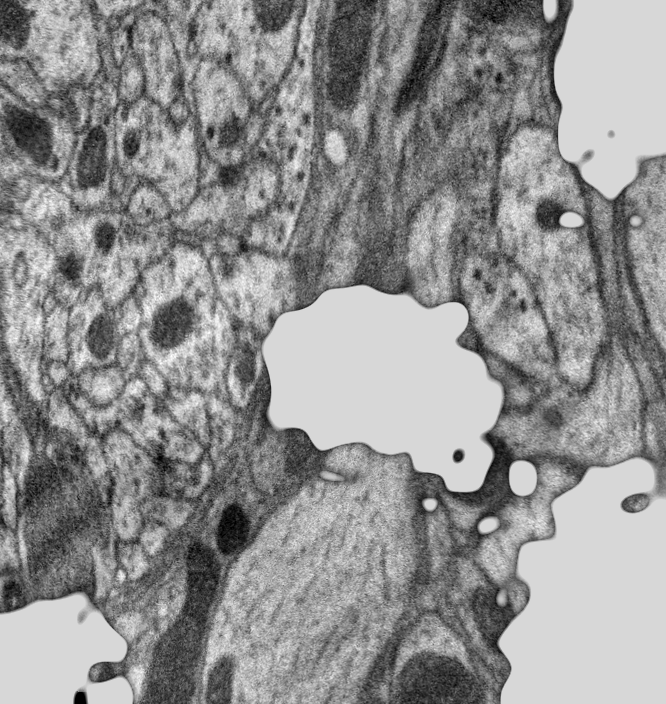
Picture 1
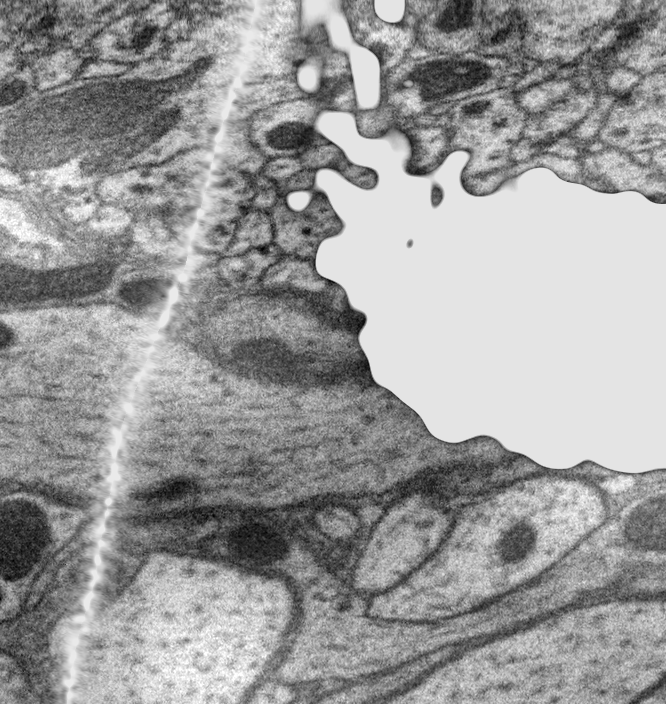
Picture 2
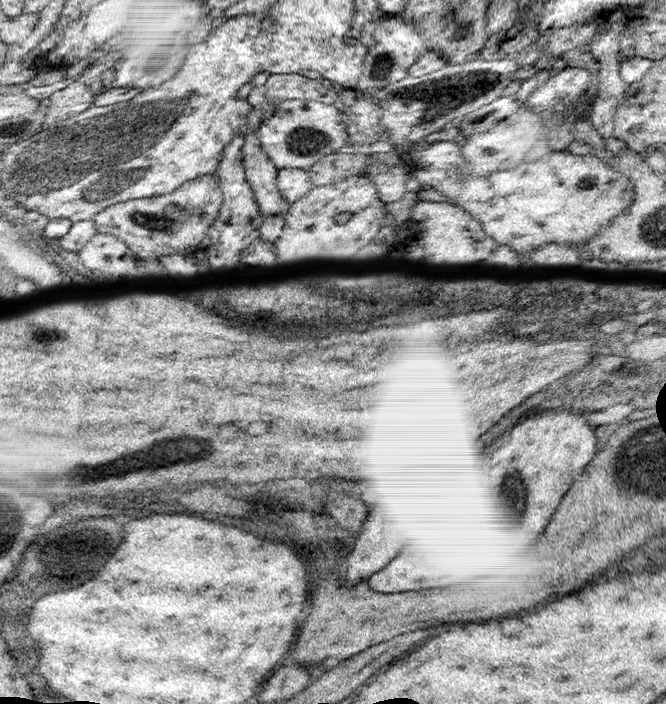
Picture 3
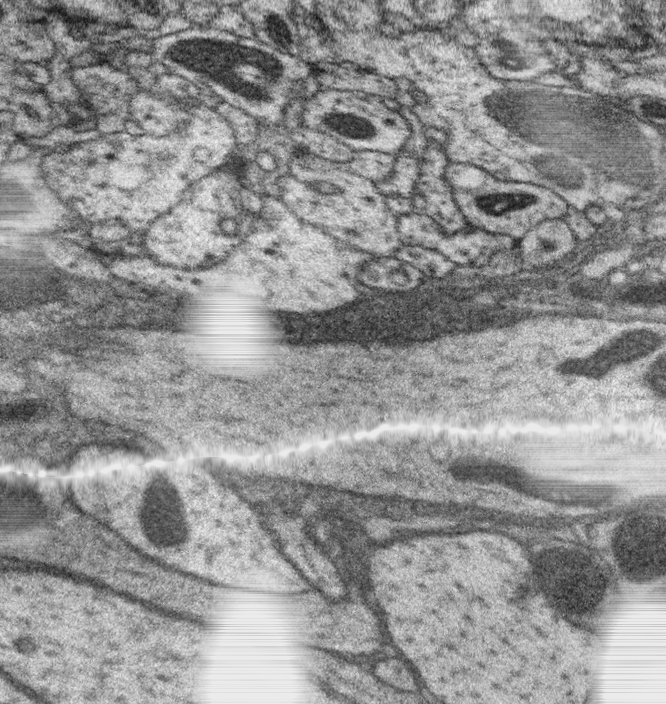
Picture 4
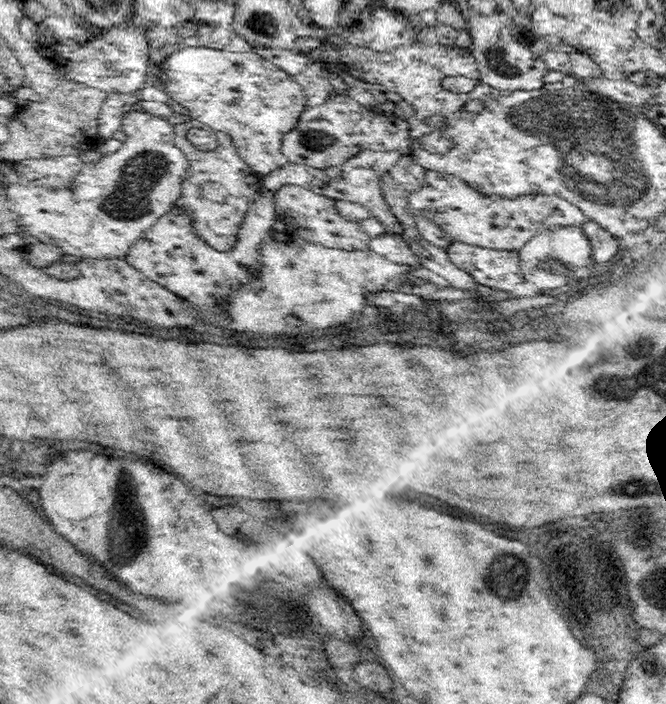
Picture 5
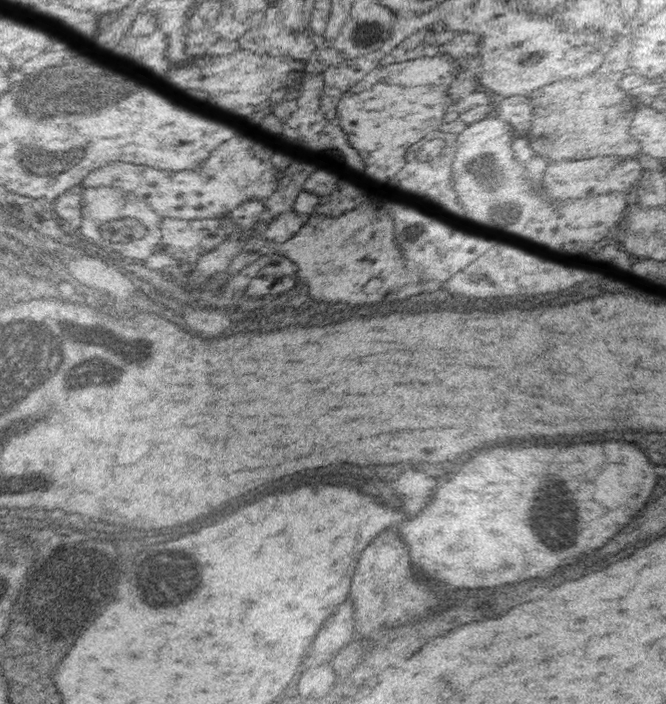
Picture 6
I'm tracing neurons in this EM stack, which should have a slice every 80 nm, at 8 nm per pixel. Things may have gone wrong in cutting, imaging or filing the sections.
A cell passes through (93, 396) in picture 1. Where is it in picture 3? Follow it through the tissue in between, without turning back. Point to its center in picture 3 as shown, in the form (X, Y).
(262, 178)

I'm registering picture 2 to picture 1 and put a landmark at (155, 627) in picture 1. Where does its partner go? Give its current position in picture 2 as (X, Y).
(20, 246)

